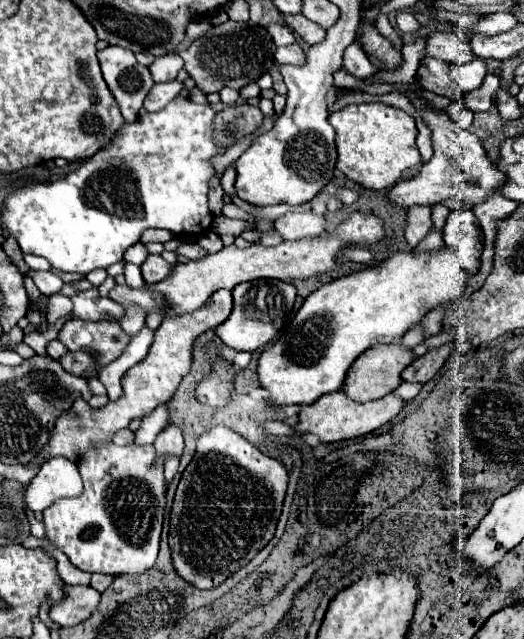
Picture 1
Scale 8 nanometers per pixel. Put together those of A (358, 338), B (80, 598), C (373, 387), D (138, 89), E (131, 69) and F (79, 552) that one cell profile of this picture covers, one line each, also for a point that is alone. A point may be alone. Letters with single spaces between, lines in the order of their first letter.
A
B
C
D E
F

